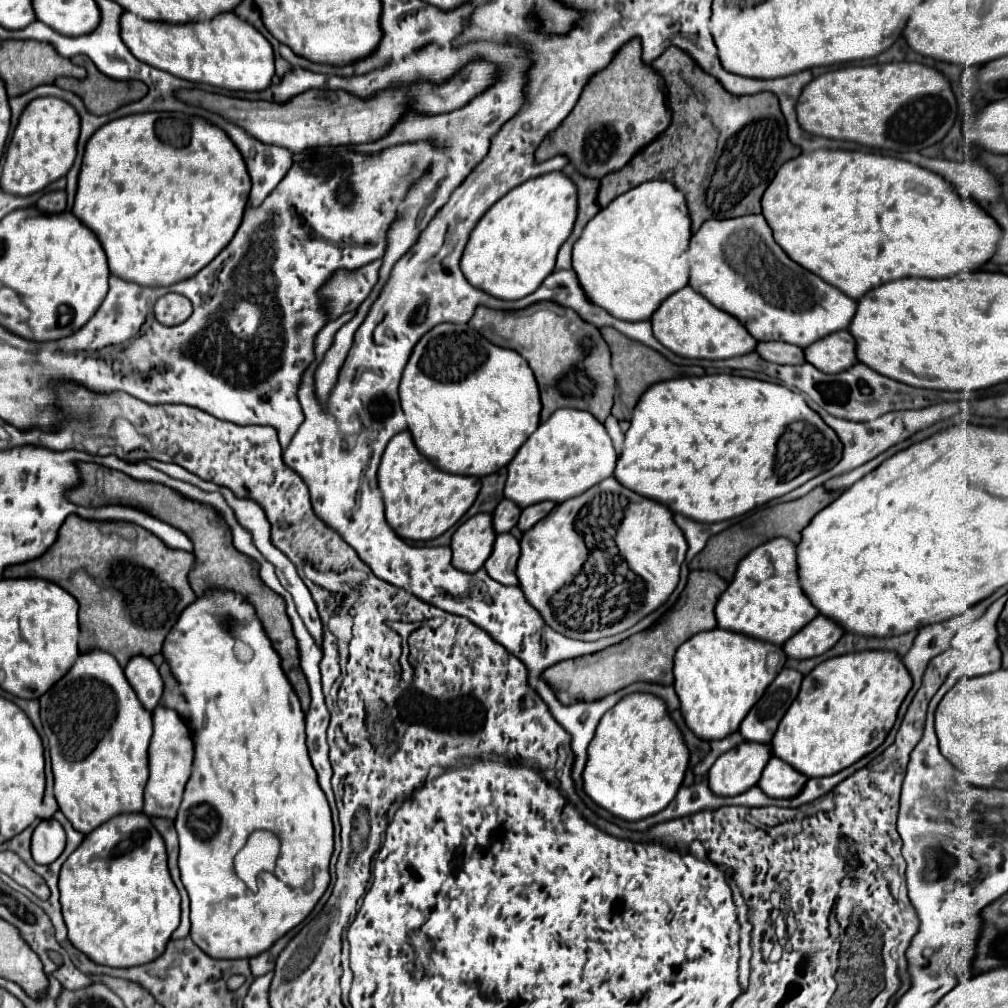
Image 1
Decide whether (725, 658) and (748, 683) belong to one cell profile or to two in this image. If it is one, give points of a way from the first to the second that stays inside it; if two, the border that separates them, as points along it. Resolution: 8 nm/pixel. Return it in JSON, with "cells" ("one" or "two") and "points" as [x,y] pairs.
{"cells":"one","points":[[745,687]]}

